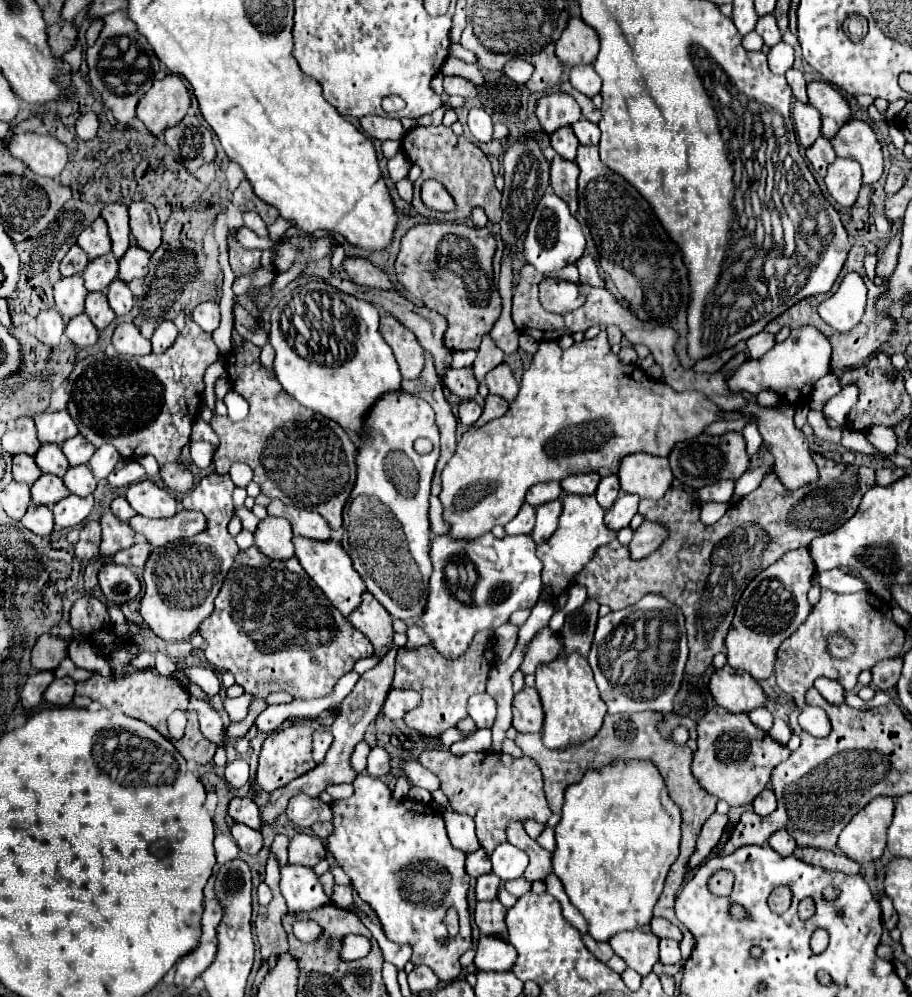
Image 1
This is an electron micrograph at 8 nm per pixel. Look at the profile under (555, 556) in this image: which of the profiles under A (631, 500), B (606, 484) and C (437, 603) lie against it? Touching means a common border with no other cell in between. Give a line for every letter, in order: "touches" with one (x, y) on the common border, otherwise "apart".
A: touches (606, 525)
B: touches (599, 503)
C: touches (542, 565)

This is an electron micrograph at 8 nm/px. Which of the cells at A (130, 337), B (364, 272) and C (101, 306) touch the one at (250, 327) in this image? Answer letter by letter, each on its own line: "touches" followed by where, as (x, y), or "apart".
A: apart
B: apart
C: apart

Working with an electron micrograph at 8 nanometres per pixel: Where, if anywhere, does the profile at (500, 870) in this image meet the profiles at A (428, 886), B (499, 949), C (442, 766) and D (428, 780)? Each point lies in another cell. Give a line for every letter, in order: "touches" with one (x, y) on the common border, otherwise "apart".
A: apart
B: apart
C: touches (497, 846)
D: apart

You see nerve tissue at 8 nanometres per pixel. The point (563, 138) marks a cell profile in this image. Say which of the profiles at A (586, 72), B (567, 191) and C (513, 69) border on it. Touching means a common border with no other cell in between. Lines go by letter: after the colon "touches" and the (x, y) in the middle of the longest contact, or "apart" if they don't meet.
A: apart
B: touches (565, 158)
C: apart

